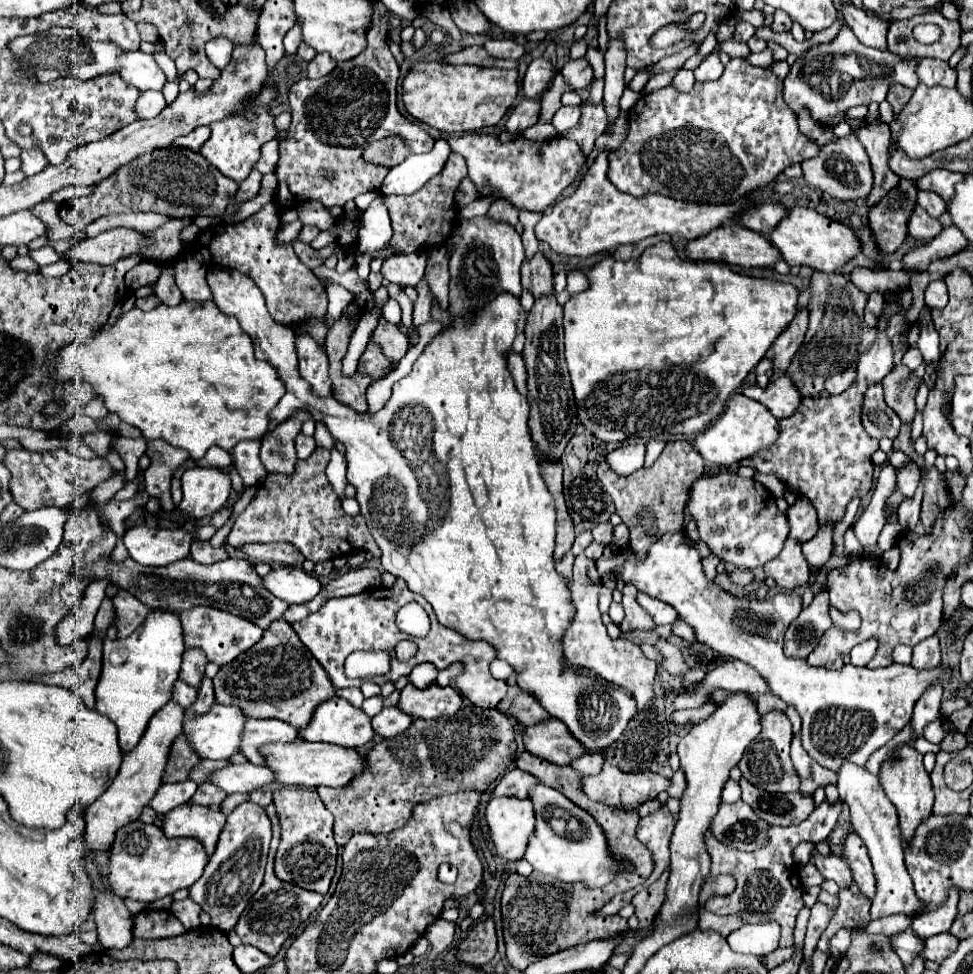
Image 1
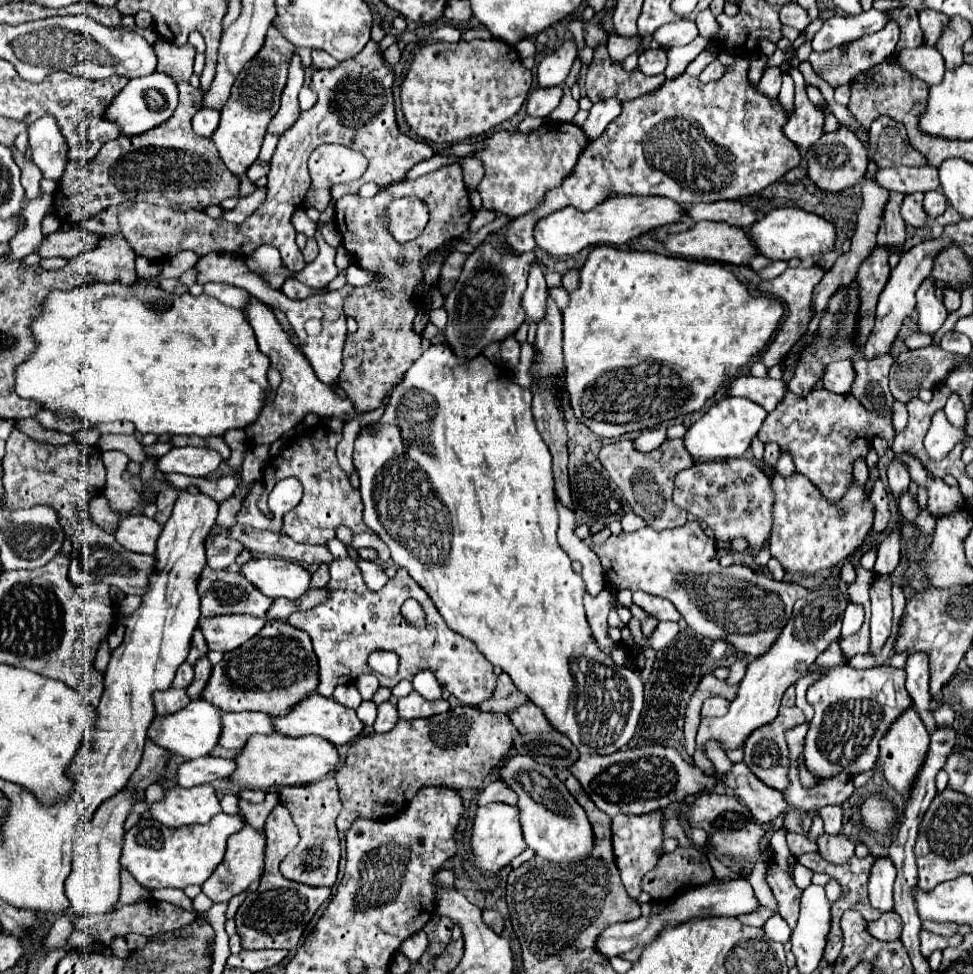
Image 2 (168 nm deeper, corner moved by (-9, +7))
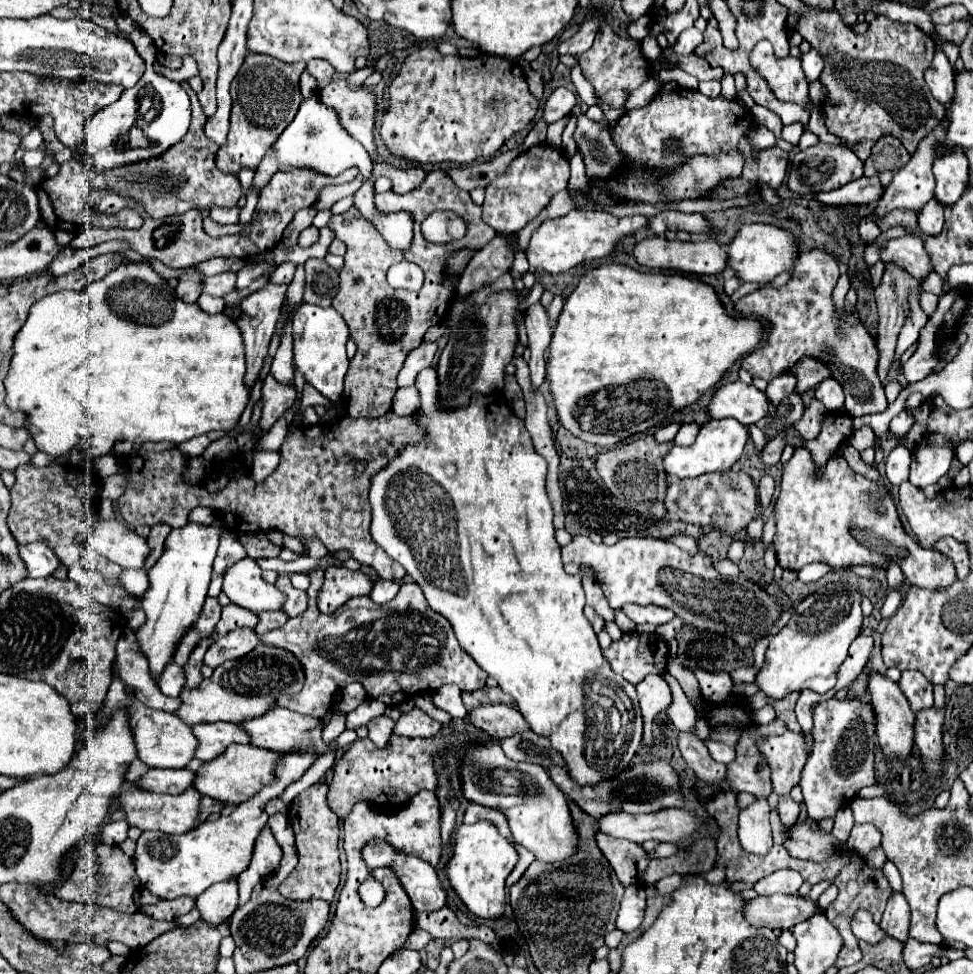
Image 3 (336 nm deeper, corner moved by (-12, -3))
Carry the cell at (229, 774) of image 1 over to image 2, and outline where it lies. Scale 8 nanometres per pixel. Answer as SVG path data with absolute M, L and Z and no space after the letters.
M201 757L195 761L185 761L177 775L181 787L195 787L201 783L213 783L217 779L229 779L235 771L233 759L221 759L221 757Z

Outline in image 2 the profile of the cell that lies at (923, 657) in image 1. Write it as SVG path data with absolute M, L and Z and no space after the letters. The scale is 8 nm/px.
M911 653L905 665L907 673L907 691L913 699L917 713L921 715L929 733L935 733L935 719L929 711L929 669L927 669L927 653Z

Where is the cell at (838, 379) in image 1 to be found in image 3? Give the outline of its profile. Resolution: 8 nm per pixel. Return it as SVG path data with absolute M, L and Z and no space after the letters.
M826 379L816 387L816 399L822 401L828 411L834 411L844 405L844 391L838 381Z

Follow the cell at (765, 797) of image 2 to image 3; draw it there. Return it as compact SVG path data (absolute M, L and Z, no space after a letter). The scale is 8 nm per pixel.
M680 733L678 735L678 749L680 749L684 761L696 773L698 779L702 779L706 783L714 783L714 785L724 783L726 765L724 763L716 763L710 757L704 741L700 741L696 735Z

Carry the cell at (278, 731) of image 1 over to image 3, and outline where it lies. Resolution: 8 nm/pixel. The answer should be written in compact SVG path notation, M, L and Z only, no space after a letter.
M204 723L192 727L198 739L198 751L194 757L200 761L210 761L218 757L232 743L248 743L248 735L236 723Z

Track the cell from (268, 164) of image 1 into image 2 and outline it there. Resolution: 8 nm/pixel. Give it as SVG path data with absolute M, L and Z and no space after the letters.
M254 162L251 167L248 169L247 177L251 179L251 181L255 182L259 178L266 176L270 169L270 163L259 163Z

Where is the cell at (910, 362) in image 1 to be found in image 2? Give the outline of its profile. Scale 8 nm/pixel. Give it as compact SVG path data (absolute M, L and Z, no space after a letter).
M913 333L913 335L909 335L907 339L905 339L905 343L907 343L907 347L909 349L919 349L919 347L927 347L927 345L931 345L931 335L923 335L923 333Z

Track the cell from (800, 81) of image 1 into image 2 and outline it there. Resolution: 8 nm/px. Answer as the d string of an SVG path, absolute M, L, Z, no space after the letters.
M921 45L915 49L903 49L903 51L899 51L899 55L891 55L891 57L895 57L895 61L899 61L899 65L903 65L903 69L913 73L927 85L939 83L943 79L943 73L945 73L943 57L933 47Z

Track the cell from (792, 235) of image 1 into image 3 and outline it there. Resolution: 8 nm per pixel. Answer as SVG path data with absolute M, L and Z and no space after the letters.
M754 223L754 225L742 225L738 233L728 243L728 267L734 269L736 277L742 281L754 281L754 283L770 283L776 275L788 271L798 257L798 239L780 227L766 225L766 223Z

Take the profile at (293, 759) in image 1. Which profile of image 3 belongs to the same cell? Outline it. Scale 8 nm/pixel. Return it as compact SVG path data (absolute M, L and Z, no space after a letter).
M230 745L222 755L218 755L218 759L206 761L198 769L198 779L194 779L194 789L200 795L212 797L224 803L238 805L242 801L248 801L252 795L256 795L262 789L262 785L274 779L274 767L276 767L278 755L280 753L266 751L252 745Z

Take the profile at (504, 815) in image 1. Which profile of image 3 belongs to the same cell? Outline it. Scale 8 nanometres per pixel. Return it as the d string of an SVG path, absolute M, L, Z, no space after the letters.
M488 821L474 825L460 825L454 829L452 857L444 865L450 887L456 891L468 913L482 919L500 919L506 905L506 877L518 861L516 849L498 835L496 827Z

